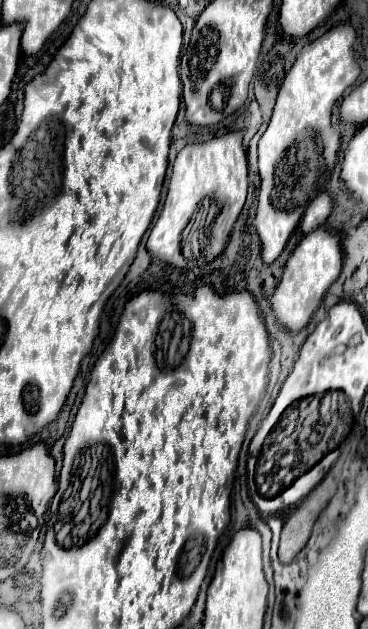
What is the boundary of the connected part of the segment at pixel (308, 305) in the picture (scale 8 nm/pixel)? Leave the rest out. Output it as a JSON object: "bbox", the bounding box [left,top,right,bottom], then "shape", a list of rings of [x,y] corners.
{"bbox":[269,226,343,334],"shape":[[[325,226],[313,230],[311,234],[307,234],[297,248],[293,250],[293,254],[289,256],[281,282],[277,284],[275,292],[269,296],[269,304],[271,310],[275,314],[275,318],[291,332],[297,334],[299,330],[303,330],[313,312],[319,308],[327,288],[337,280],[339,272],[343,266],[343,248],[341,248],[341,236],[333,230],[327,230]]]}

